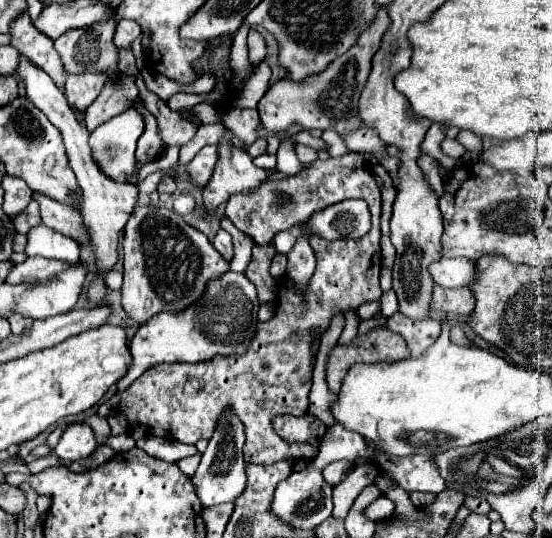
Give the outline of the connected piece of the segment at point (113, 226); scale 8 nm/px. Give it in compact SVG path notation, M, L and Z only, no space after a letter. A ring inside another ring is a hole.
M20 55L20 61L18 61L18 69L16 69L16 77L24 81L24 89L26 89L26 97L30 103L34 103L50 121L52 125L62 133L62 139L64 139L64 145L66 145L66 151L68 151L68 159L70 159L70 167L78 179L78 185L82 189L82 195L84 195L84 205L82 205L82 215L84 215L84 223L88 227L88 233L90 233L90 243L94 247L94 253L96 253L96 265L98 265L98 275L96 275L96 281L90 285L88 289L88 295L92 301L100 301L106 293L106 285L102 281L102 273L106 273L108 269L112 269L112 265L118 261L118 237L120 237L120 231L124 229L124 223L128 221L128 217L132 215L132 209L136 205L136 193L138 193L138 183L144 180L150 173L172 168L178 161L180 147L177 145L166 147L162 159L155 161L154 163L148 163L140 169L138 181L134 185L122 185L122 183L116 183L114 179L110 179L108 175L104 175L104 171L100 171L94 155L92 155L92 149L88 145L88 129L82 127L74 115L74 111L68 107L66 103L66 97L64 97L64 91L58 89L52 79L48 77L46 71L40 71L40 67L36 67L30 59L26 59L24 55Z

